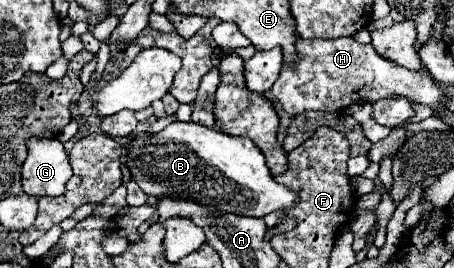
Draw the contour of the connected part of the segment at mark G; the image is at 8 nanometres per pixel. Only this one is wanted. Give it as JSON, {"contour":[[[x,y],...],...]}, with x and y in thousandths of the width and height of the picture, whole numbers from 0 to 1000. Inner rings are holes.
{"contour":[[[68,515],[46,627],[51,709],[64,731],[134,731],[156,664],[156,612],[126,515]]]}

